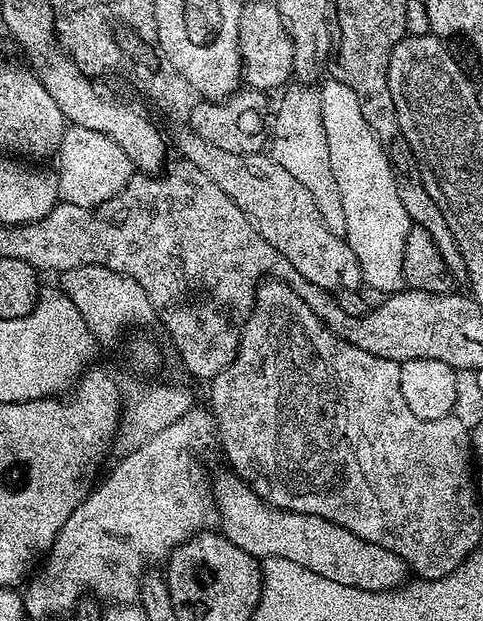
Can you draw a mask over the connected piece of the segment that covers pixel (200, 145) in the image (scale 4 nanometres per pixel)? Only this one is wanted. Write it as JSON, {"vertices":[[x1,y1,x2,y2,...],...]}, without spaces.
{"vertices":[[177,127,179,128,173,132,173,140,177,143,176,155,199,166,199,170,203,170,203,174,207,174,207,178,211,178,211,182,215,182,215,186,219,186,219,190,223,190,223,194,227,194,227,198,231,198,231,202,235,202,235,206,243,210,251,226,255,226,255,230,263,234,263,238,267,238,267,242,271,242,271,246,275,246,275,250,279,250,279,254,283,254,283,258,287,258,287,262,291,262,291,266,295,266,295,270,299,270,299,274,303,274,307,282,315,282,315,286,334,294,362,287,361,267,359,258,355,258,355,250,351,250,344,236,336,236,331,234,331,230,327,230,323,214,319,214,319,206,315,206,315,198,311,198,305,187,297,179,291,178,291,174,287,174,287,170,283,170,279,162,261,152,227,154,227,150,219,150,219,146,199,138,199,134,195,134,193,128]]}

